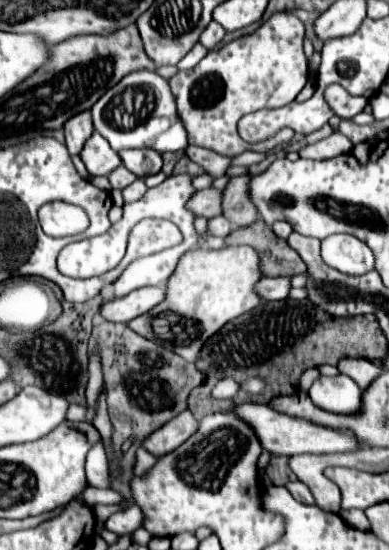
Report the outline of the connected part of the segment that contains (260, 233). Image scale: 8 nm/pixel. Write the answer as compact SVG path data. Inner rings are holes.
M262 219L250 227L236 229L224 239L224 243L254 247L260 257L260 273L264 277L292 277L306 273L306 265L300 255L290 249L284 239L278 239Z

